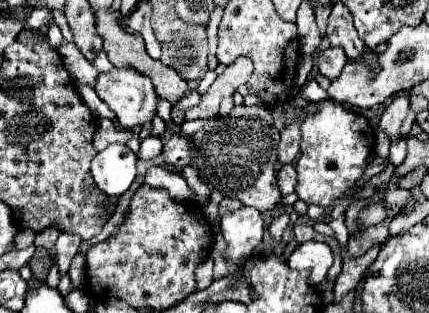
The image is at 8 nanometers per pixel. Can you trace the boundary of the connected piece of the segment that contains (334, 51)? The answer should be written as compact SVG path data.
M326 48L316 56L316 64L318 64L318 72L328 78L328 80L336 80L342 72L342 68L348 64L348 58L344 54L344 50L340 48Z

